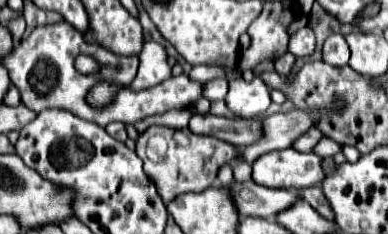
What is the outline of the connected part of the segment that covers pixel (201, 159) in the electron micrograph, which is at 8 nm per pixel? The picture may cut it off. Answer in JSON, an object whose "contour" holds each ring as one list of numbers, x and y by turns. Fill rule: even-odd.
{"contour":[[151,126,147,128,139,140,137,140,137,156,143,160,143,168,145,168,145,174,149,176,149,180,153,180,159,196,163,198,163,202,171,202,175,196,179,194,185,194,185,192,201,192,205,188,209,188,213,182,215,182,215,176,219,172,219,168,223,164,231,164,233,160,239,160,241,156,241,150,233,144,227,144,215,136,199,136,199,134,193,134,189,130,185,130,191,144,189,146,179,146,173,138,173,130,167,128,167,126],[153,134,163,134,169,142,169,150,167,150,167,156,163,162,155,164,151,162,147,156,145,156,145,146,147,146,147,140,153,136]]}

